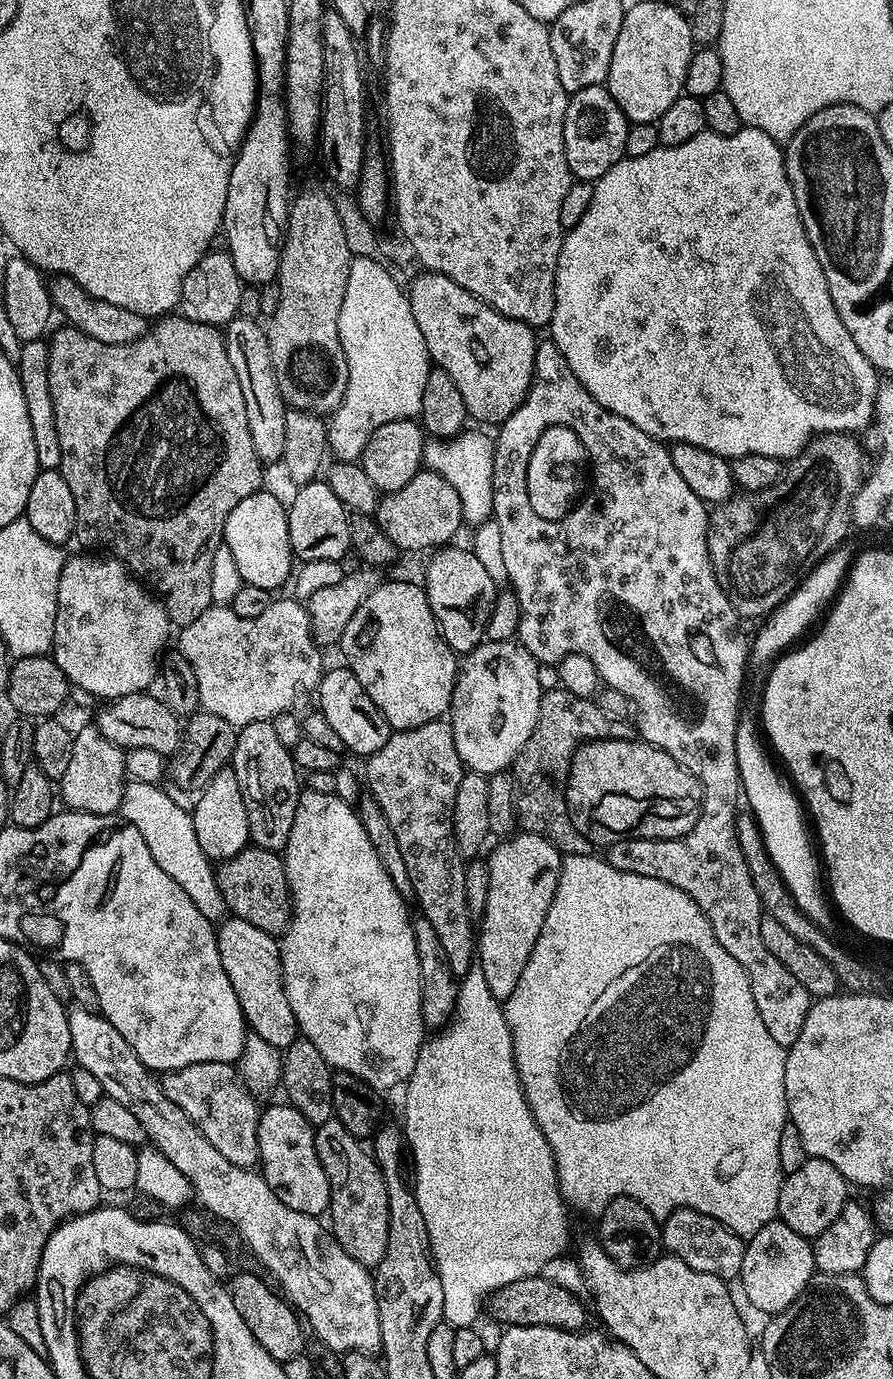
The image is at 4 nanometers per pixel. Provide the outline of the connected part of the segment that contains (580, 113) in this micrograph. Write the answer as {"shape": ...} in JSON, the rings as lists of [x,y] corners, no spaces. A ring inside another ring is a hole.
{"shape":[[[604,84],[586,86],[586,90],[569,95],[564,119],[564,149],[566,162],[576,180],[594,182],[602,178],[610,166],[624,159],[629,123]]]}

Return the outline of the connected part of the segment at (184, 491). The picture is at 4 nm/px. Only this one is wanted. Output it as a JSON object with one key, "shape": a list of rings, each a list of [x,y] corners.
{"shape":[[[165,314],[149,327],[148,333],[142,338],[126,342],[126,346],[106,346],[106,342],[98,342],[98,338],[90,338],[90,334],[82,330],[63,327],[51,333],[52,340],[47,341],[47,346],[50,354],[50,398],[54,402],[54,426],[58,426],[58,443],[62,445],[58,470],[62,478],[66,478],[66,486],[70,486],[70,494],[74,494],[75,539],[81,540],[88,547],[85,549],[103,550],[109,557],[124,563],[133,576],[162,597],[173,625],[183,626],[194,622],[194,618],[199,618],[214,604],[212,575],[216,572],[216,551],[221,551],[224,542],[226,518],[230,518],[230,510],[234,510],[242,498],[250,498],[250,494],[261,491],[263,484],[260,483],[264,480],[265,471],[254,450],[254,442],[250,442],[250,422],[246,422],[242,385],[238,383],[238,374],[234,374],[234,366],[230,366],[230,354],[226,354],[223,331],[215,324],[191,321],[181,314]]]}

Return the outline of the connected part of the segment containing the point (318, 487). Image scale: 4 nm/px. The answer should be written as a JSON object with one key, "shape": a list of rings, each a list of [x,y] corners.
{"shape":[[[317,478],[308,484],[299,485],[295,489],[296,497],[287,505],[288,529],[290,530],[290,546],[292,555],[297,561],[326,562],[340,560],[351,549],[350,513],[342,502],[338,502],[338,494],[330,490],[327,479]]]}

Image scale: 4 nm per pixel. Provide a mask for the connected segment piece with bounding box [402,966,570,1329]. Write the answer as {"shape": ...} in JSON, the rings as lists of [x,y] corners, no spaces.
{"shape":[[[474,966],[463,978],[459,981],[458,991],[456,993],[456,1010],[450,1017],[451,1023],[439,1029],[438,1034],[433,1038],[425,1039],[424,1044],[420,1047],[418,1054],[418,1062],[414,1066],[414,1070],[410,1074],[410,1078],[406,1082],[404,1092],[404,1124],[402,1123],[402,1131],[406,1141],[407,1151],[410,1153],[410,1164],[416,1167],[416,1184],[414,1180],[414,1191],[416,1193],[416,1201],[418,1202],[418,1210],[422,1210],[422,1219],[426,1221],[426,1230],[430,1234],[430,1246],[432,1247],[432,1257],[436,1263],[438,1270],[438,1278],[442,1282],[442,1302],[444,1303],[444,1318],[443,1323],[452,1325],[453,1328],[471,1328],[477,1322],[476,1319],[480,1316],[480,1307],[485,1307],[486,1301],[492,1297],[498,1290],[502,1290],[504,1286],[510,1286],[510,1282],[518,1282],[522,1278],[530,1278],[531,1276],[539,1276],[544,1271],[544,1267],[550,1262],[561,1259],[565,1255],[564,1252],[568,1248],[568,1215],[569,1209],[564,1202],[564,1195],[560,1193],[560,1183],[558,1182],[558,1174],[556,1173],[556,1163],[554,1162],[554,1154],[550,1150],[550,1142],[546,1142],[546,1134],[542,1134],[542,1130],[538,1126],[538,1122],[534,1118],[534,1114],[528,1105],[528,1099],[524,1093],[524,1087],[520,1081],[520,1075],[516,1069],[516,1059],[514,1059],[514,1042],[510,1034],[510,1026],[506,1022],[506,1014],[501,1001],[494,998],[494,994],[490,994],[490,990],[486,986],[486,978],[482,974],[479,966]]]}

